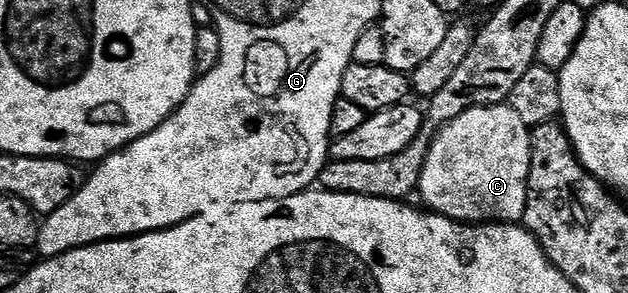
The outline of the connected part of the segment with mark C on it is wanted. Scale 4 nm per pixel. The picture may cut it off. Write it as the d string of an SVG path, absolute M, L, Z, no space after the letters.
M507 104L489 107L475 107L467 112L463 112L461 116L451 120L441 130L437 132L432 144L429 145L429 155L421 169L421 184L419 187L419 198L426 202L424 205L428 207L432 213L442 214L445 218L453 218L457 222L467 222L470 224L517 224L524 219L525 205L527 204L527 192L529 191L529 165L531 164L531 152L533 144L531 141L530 127L523 124L523 120L519 120L519 115Z

